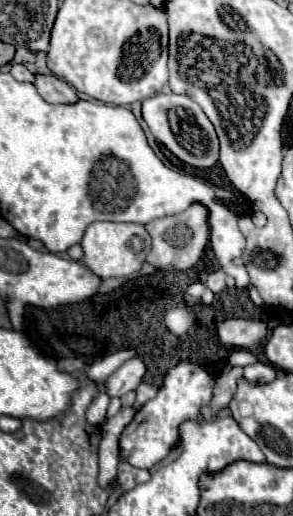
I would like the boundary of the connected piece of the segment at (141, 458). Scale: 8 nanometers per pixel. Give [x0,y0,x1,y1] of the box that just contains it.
[119,361,213,469]

